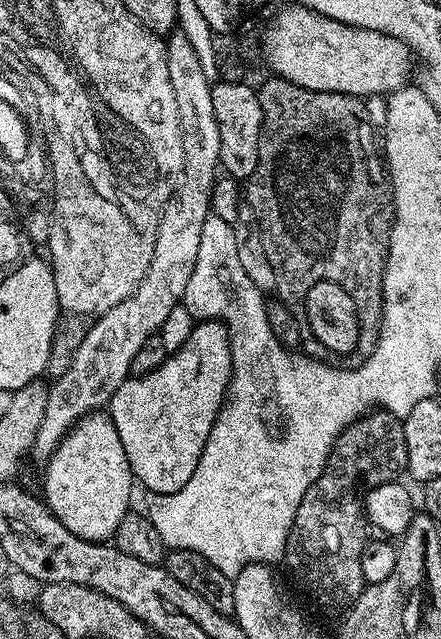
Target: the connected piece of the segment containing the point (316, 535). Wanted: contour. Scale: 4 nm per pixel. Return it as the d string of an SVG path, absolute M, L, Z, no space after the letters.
M369 410L361 415L353 424L348 424L341 432L339 439L333 443L331 454L327 458L325 468L321 472L321 476L315 482L311 482L311 486L307 490L307 494L303 494L303 502L299 502L299 510L295 510L295 522L289 531L289 541L285 547L283 564L286 564L299 579L305 583L305 588L322 604L325 608L341 608L348 609L350 604L354 604L359 598L359 594L365 589L366 582L363 578L363 566L361 559L363 558L363 550L367 543L367 535L365 536L365 528L367 529L367 517L365 514L365 506L363 503L363 494L368 492L370 488L378 488L381 484L392 484L398 479L400 472L404 473L407 469L407 438L405 437L405 426L402 417L391 414L384 410Z

